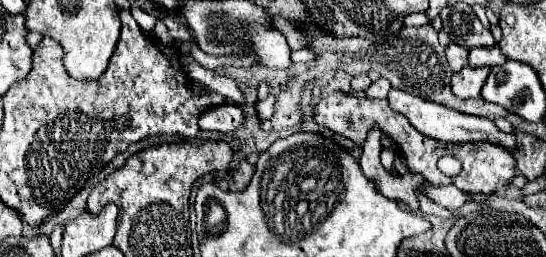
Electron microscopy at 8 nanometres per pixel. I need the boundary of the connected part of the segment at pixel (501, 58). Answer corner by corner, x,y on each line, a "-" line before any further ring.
494,44
492,48
472,48
468,60
470,60
470,66
472,66
472,68
480,68
480,66
504,64
504,62
506,62
506,56
502,54
500,46

